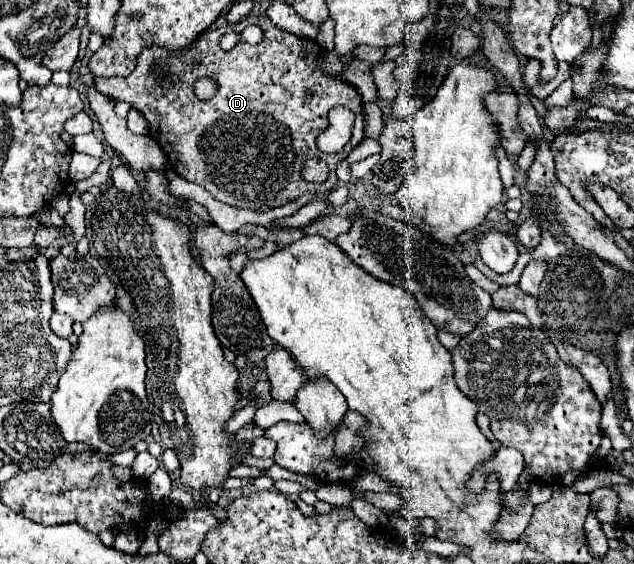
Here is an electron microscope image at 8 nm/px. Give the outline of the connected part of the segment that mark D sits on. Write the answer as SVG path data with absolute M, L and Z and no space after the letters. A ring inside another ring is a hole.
M246 16L238 24L232 24L230 32L240 34L250 24L260 26L264 32L264 38L258 44L248 44L242 40L230 52L226 52L220 48L220 36L228 32L228 26L212 28L204 32L200 40L196 40L192 50L168 54L164 48L150 46L140 54L138 60L142 72L132 72L126 78L94 80L94 86L98 92L114 100L124 100L132 104L136 110L140 110L146 116L152 132L150 136L160 144L160 148L166 152L176 172L184 180L202 186L214 196L214 200L224 202L228 206L266 212L296 200L304 192L314 192L318 196L330 192L338 182L334 172L336 164L344 160L350 154L350 150L356 144L360 144L364 138L364 114L362 114L362 96L352 84L322 74L322 70L318 68L318 60L324 56L324 50L316 42L276 28L268 20L268 16ZM202 76L214 76L218 82L218 92L208 102L202 102L194 96L194 82ZM334 106L350 108L356 114L356 122L348 146L344 146L344 150L338 154L324 154L318 150L316 138L328 126L326 116L328 110ZM320 156L328 164L330 176L324 184L310 184L300 176L300 168L306 160L320 158Z

